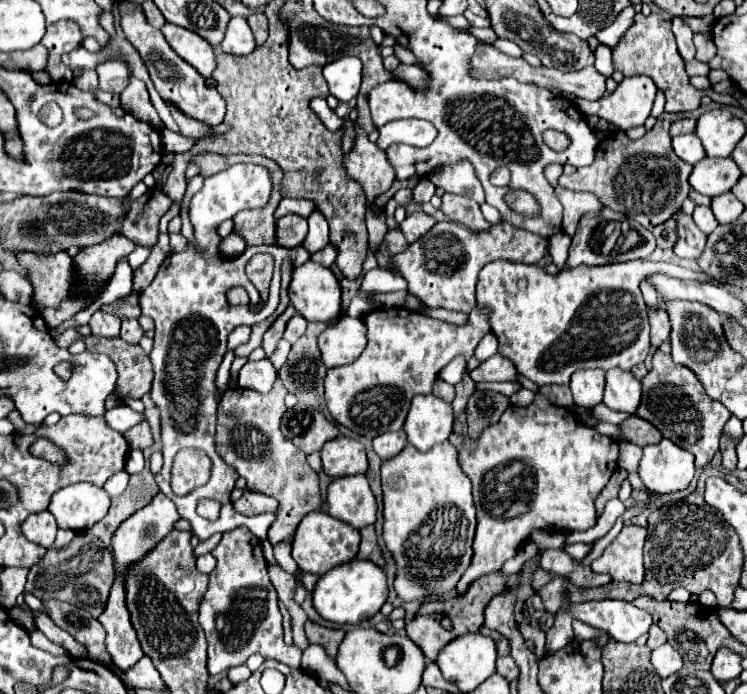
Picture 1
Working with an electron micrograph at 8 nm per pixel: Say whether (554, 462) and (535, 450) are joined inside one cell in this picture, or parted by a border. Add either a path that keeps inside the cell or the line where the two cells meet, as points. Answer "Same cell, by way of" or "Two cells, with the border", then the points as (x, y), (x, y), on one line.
Same cell, by way of (545, 455)

